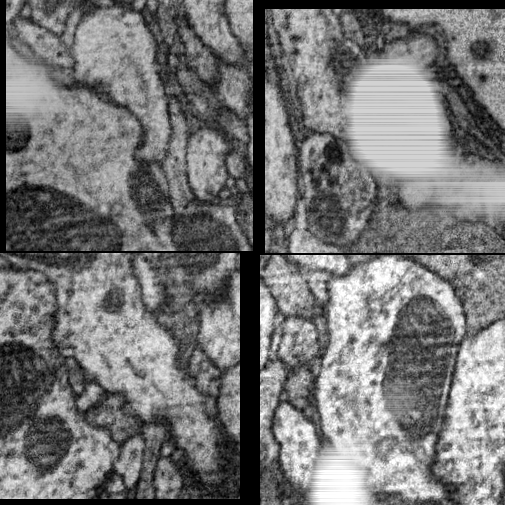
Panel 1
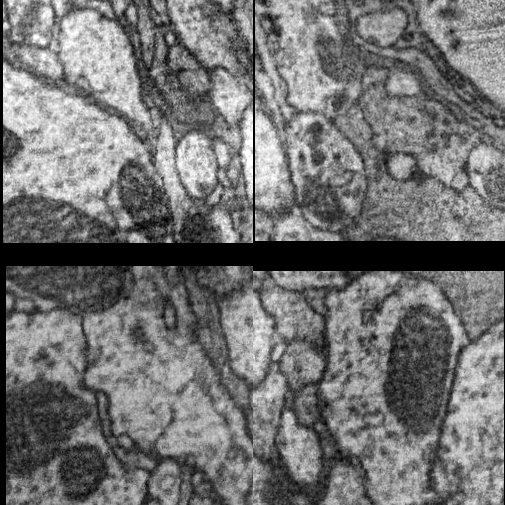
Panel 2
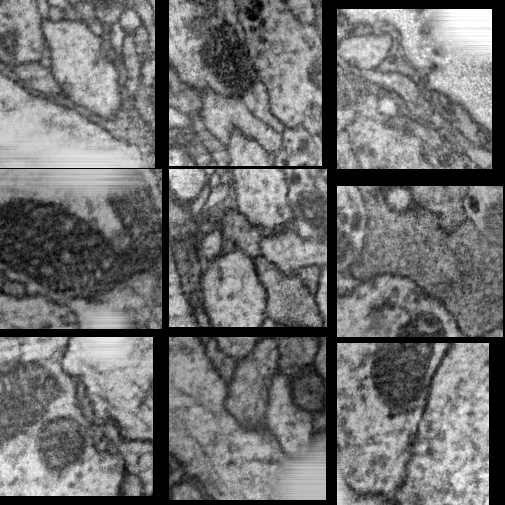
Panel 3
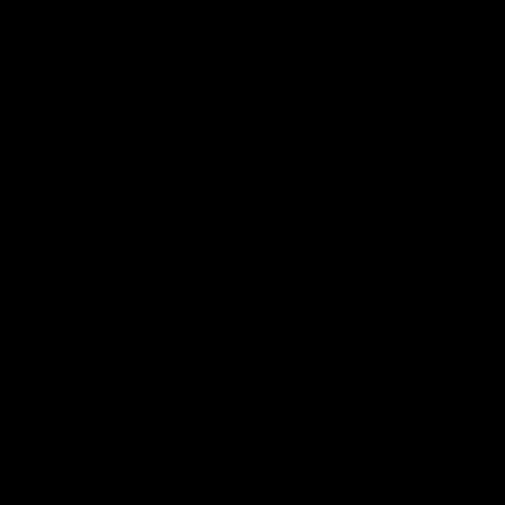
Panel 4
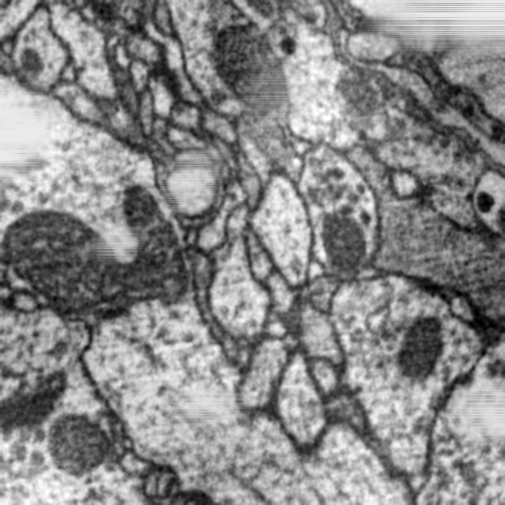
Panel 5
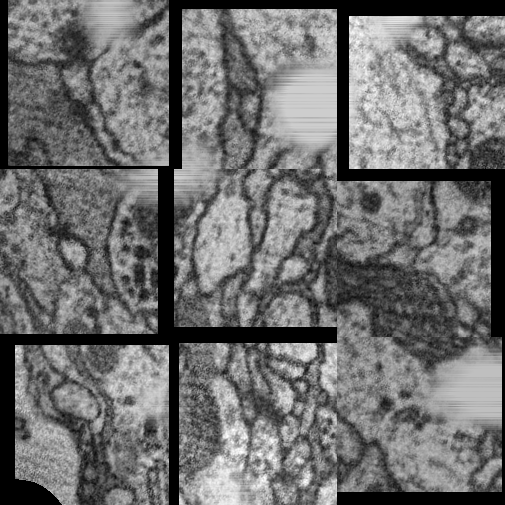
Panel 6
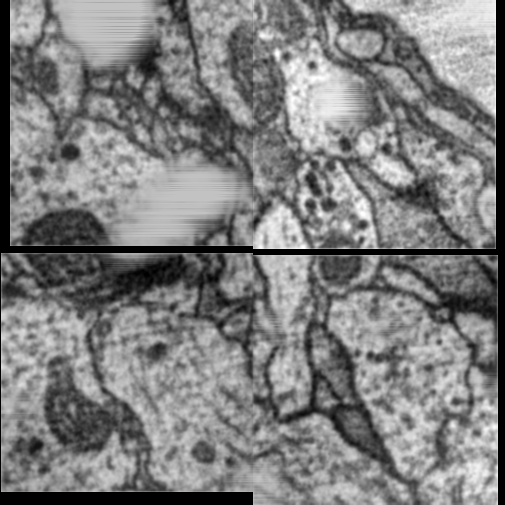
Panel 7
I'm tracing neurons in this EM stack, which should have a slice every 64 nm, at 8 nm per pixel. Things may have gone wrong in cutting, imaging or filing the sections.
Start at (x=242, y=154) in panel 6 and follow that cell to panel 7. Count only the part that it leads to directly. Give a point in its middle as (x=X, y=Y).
(x=328, y=360)

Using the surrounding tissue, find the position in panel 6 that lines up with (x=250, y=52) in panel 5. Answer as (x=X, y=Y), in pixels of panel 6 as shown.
(x=183, y=443)

